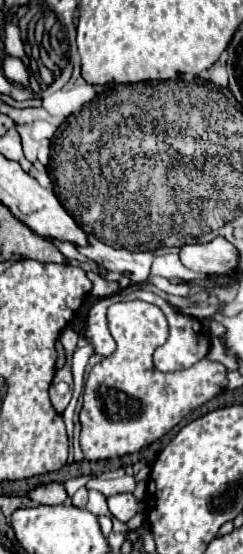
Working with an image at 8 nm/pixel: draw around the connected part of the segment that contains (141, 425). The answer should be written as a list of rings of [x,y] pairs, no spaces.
[[[143,300],[119,302],[113,304],[107,312],[111,336],[117,342],[117,350],[107,356],[101,364],[93,366],[83,392],[83,408],[79,414],[81,420],[81,450],[87,460],[105,460],[115,456],[125,456],[139,452],[151,442],[165,436],[173,426],[177,426],[191,410],[219,396],[227,386],[227,368],[219,362],[203,358],[199,364],[179,370],[179,372],[159,372],[153,364],[153,353],[164,344],[169,336],[169,326],[163,312]]]

